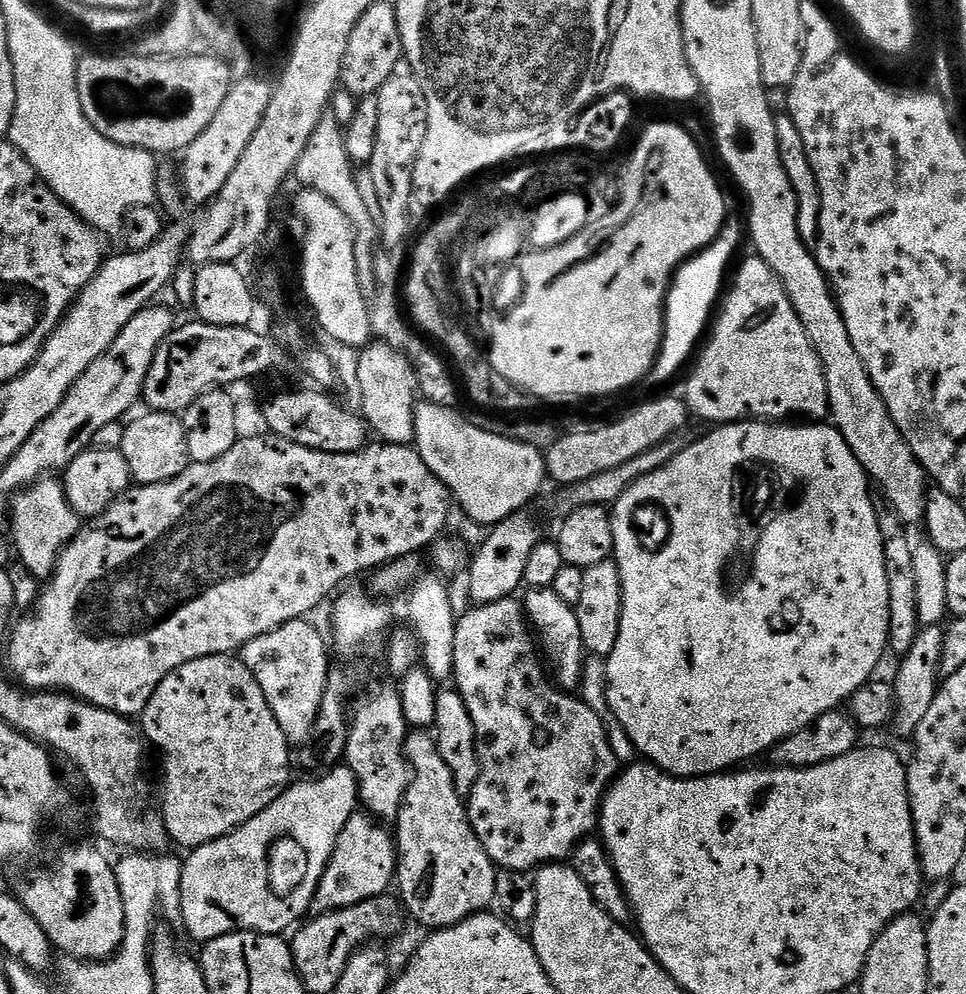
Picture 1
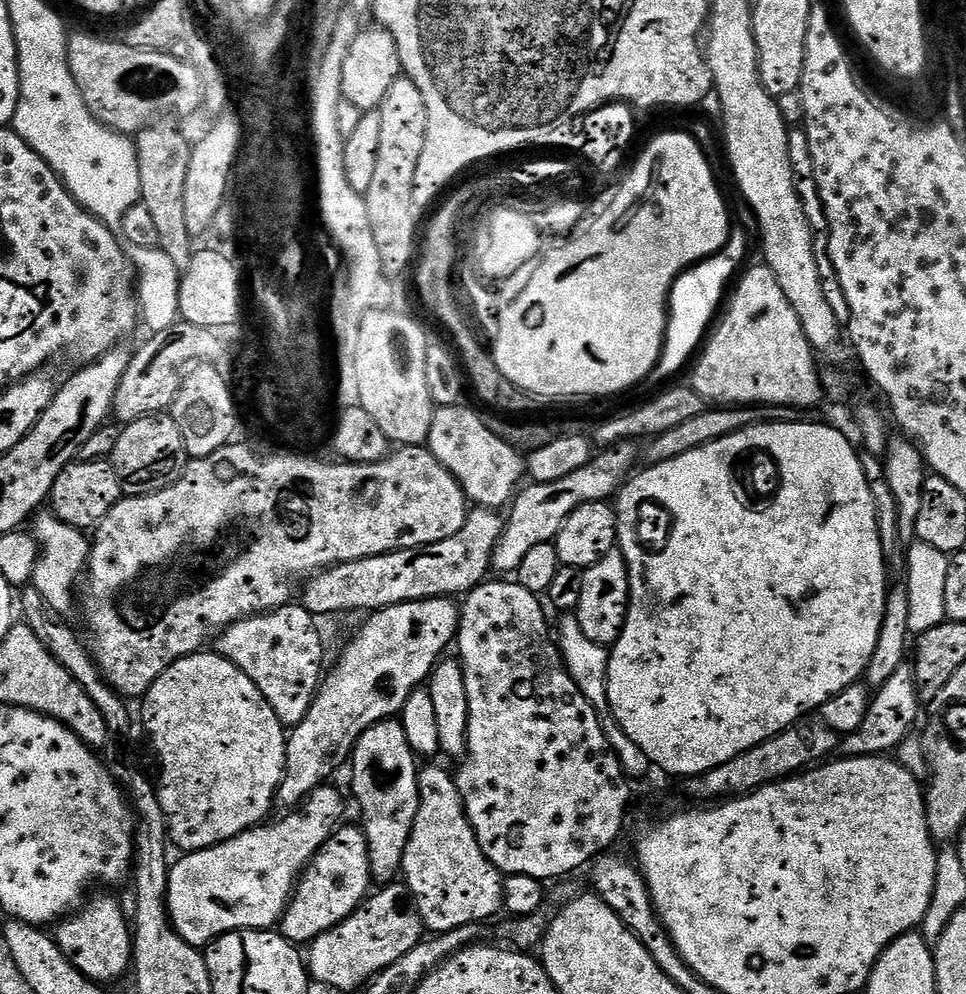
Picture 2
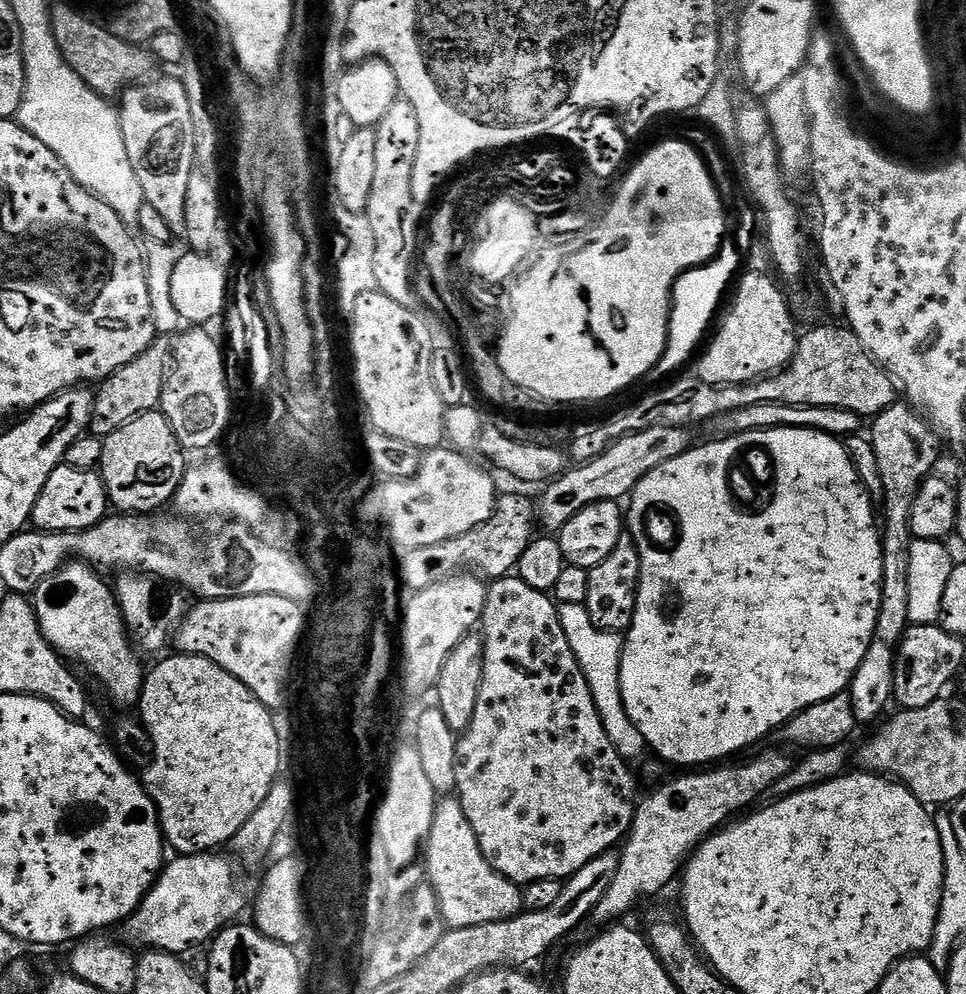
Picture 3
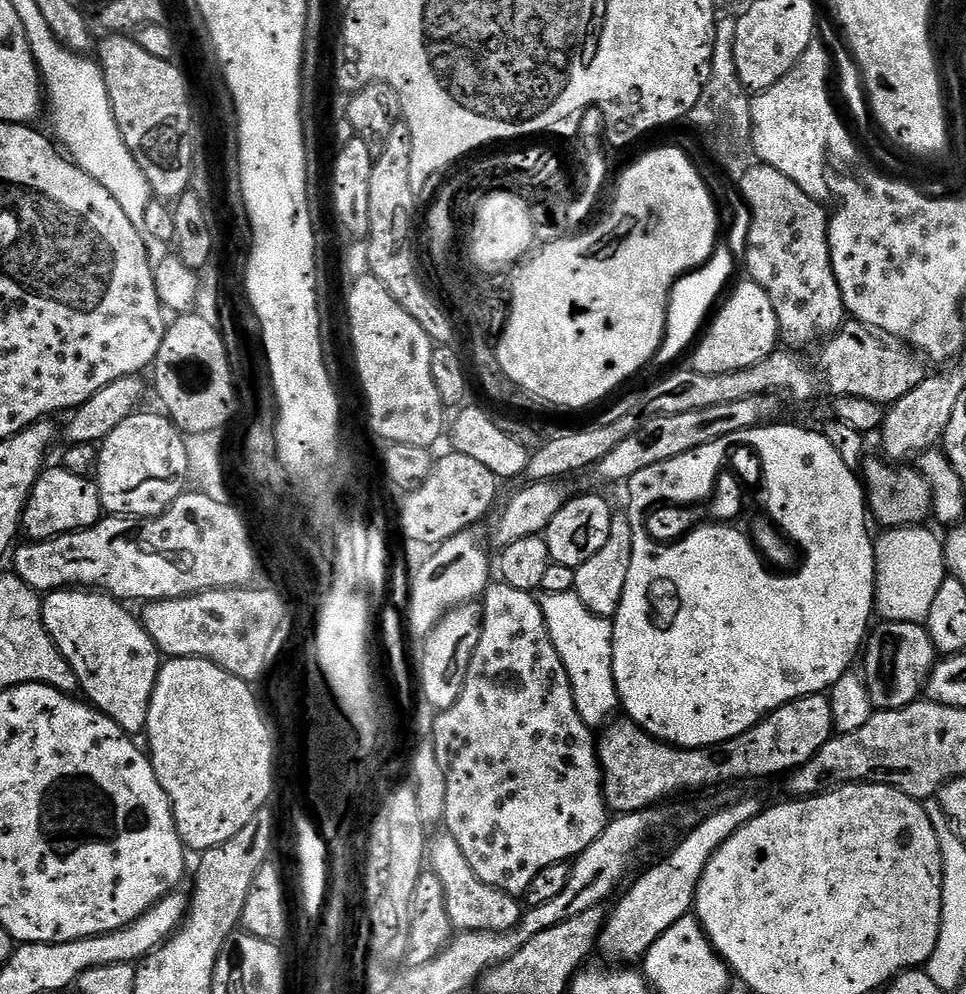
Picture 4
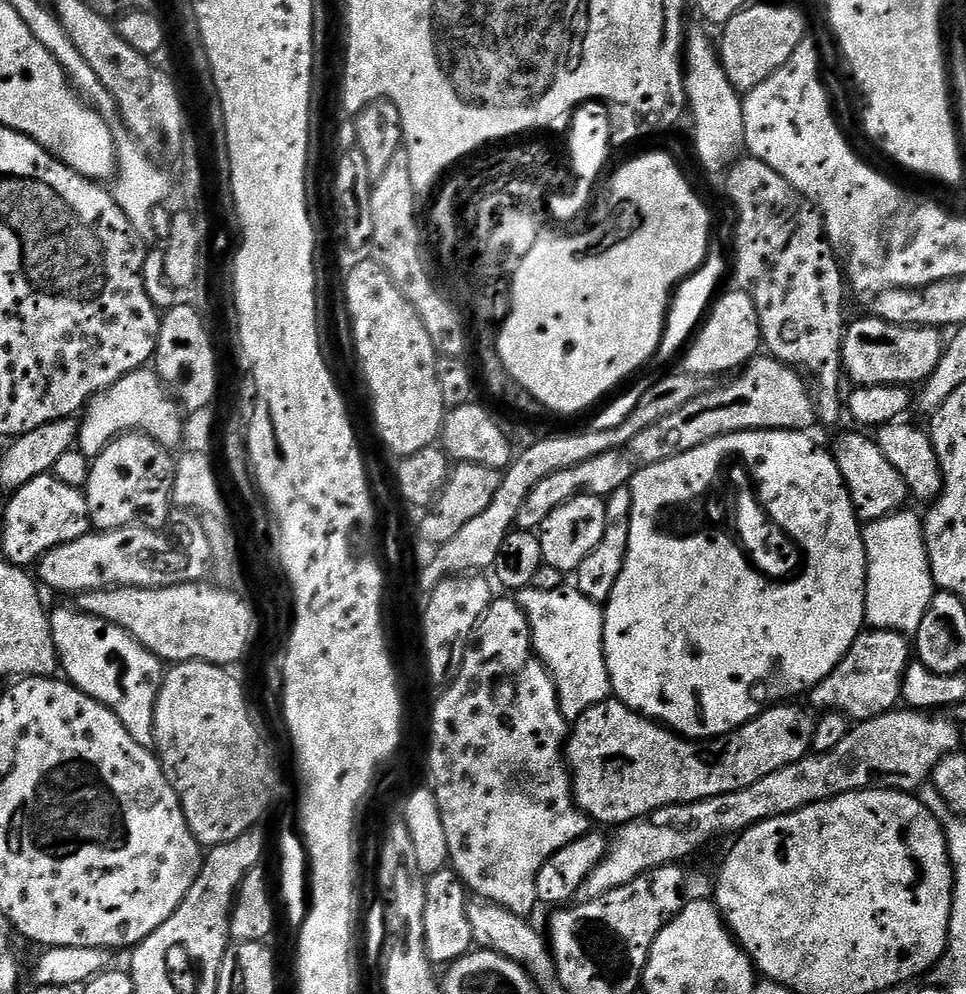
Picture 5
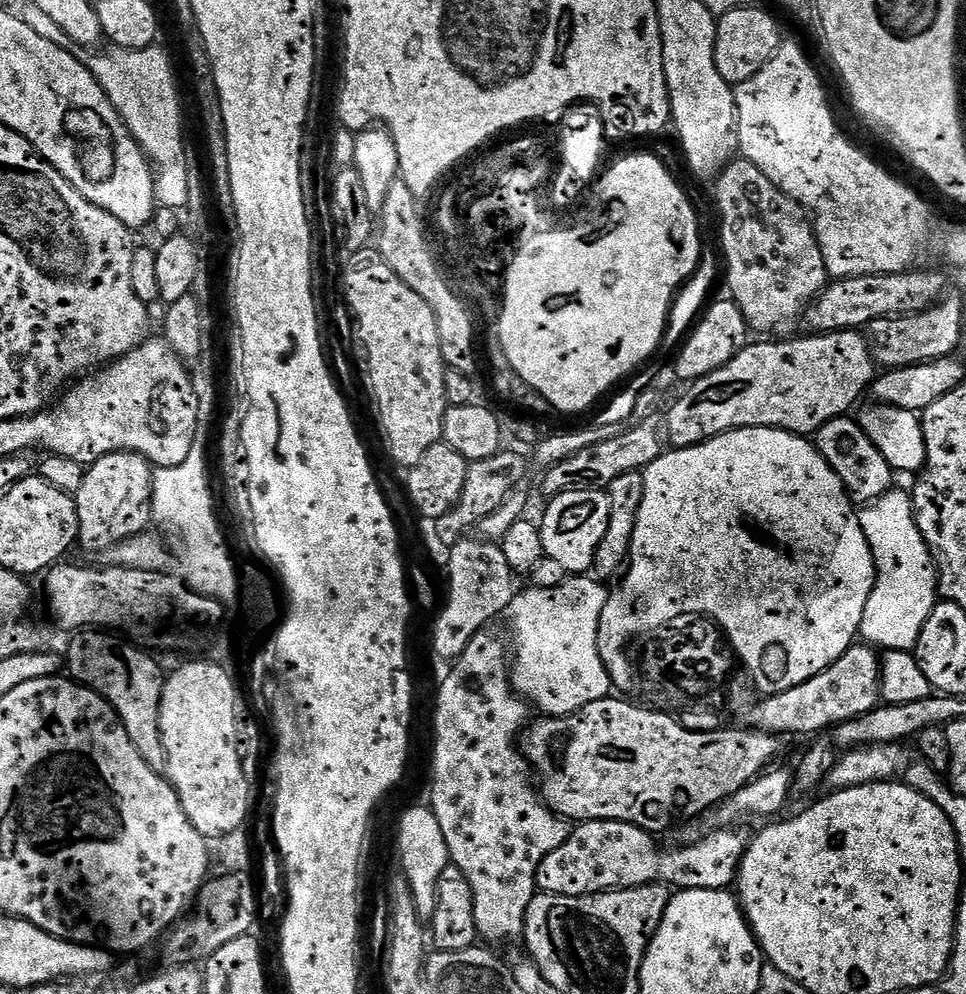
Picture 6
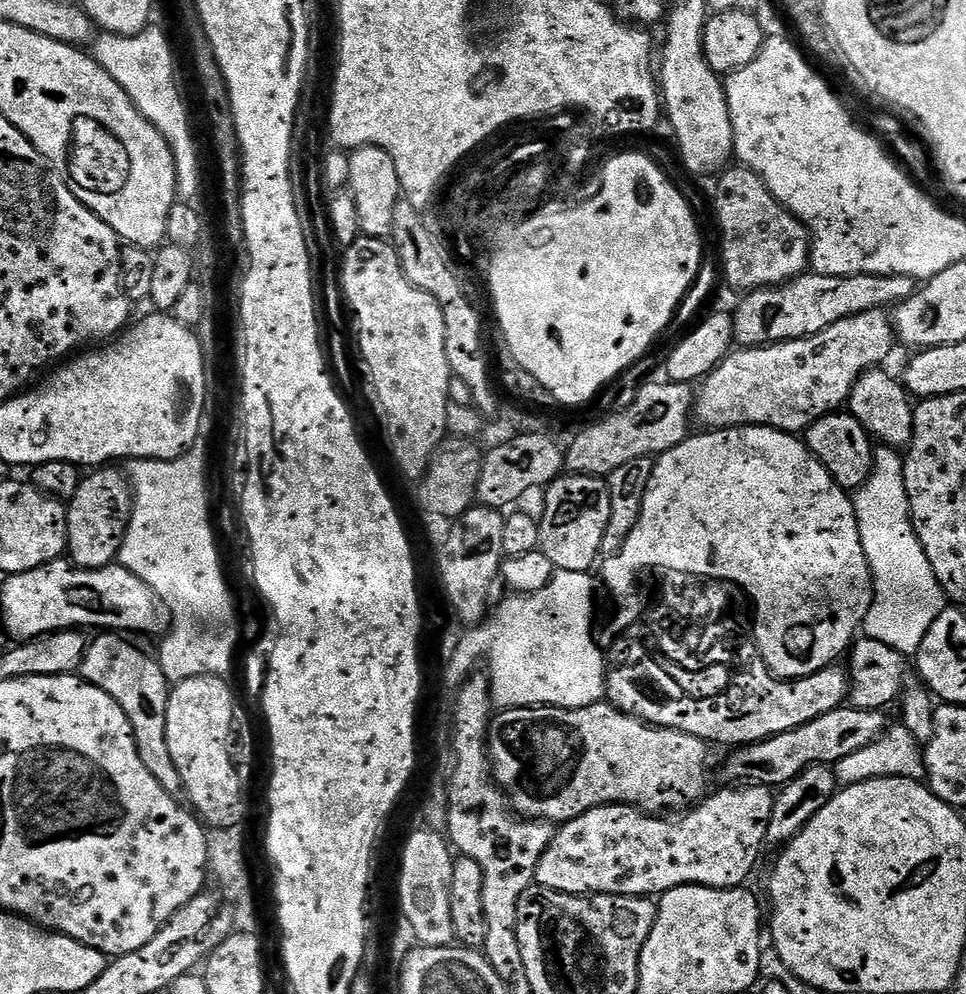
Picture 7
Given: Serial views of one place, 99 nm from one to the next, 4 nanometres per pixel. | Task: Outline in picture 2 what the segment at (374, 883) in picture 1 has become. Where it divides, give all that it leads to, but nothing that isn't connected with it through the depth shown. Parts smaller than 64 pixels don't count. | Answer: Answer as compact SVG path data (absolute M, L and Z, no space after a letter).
M359 827L343 828L333 832L331 840L324 843L323 848L313 856L312 863L304 869L296 890L292 893L292 899L288 902L284 918L278 925L279 931L285 938L297 946L307 946L326 930L341 924L351 912L363 905L373 887L372 867L368 861L368 839L364 837Z

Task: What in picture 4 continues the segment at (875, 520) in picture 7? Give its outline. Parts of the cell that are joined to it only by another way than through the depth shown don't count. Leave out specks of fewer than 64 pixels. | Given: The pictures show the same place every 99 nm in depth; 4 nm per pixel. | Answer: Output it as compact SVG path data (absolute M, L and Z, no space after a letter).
M928 526L889 528L875 537L876 545L876 607L888 622L927 621L930 605L938 594L938 586L946 578L944 545Z

